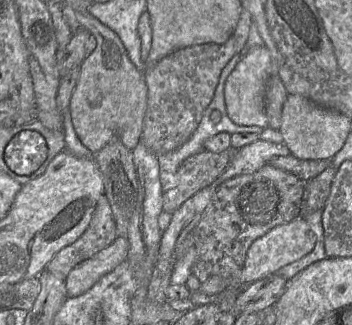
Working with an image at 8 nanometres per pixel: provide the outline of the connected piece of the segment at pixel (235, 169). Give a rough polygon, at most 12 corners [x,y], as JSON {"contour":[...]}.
{"contour":[[255,142],[236,150],[212,185],[256,172],[270,159],[289,154],[285,144]]}

